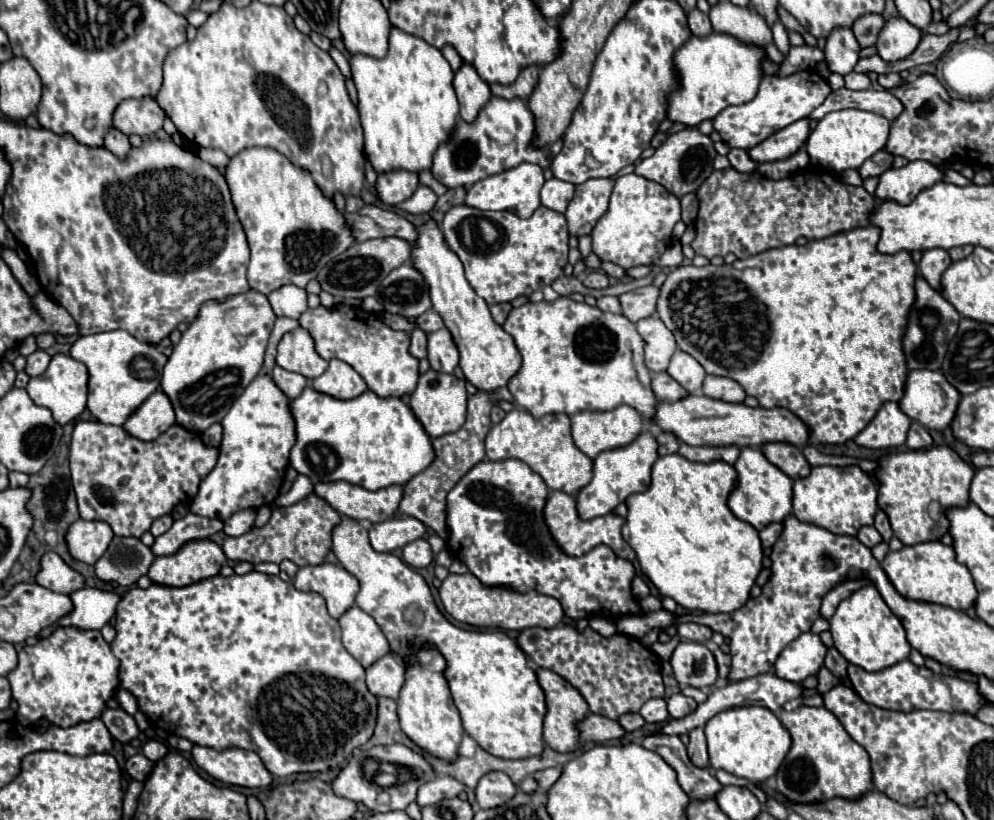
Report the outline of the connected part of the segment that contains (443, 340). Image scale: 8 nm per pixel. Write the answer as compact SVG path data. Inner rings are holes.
M447 327L429 335L427 351L429 351L431 369L435 369L435 371L453 373L453 369L459 365L459 351L457 351L457 345Z

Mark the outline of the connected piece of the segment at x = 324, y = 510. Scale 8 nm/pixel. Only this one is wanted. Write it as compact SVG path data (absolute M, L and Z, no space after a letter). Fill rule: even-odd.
M311 493L291 507L273 509L273 515L265 527L251 529L249 533L241 537L227 537L223 543L223 553L235 563L247 561L255 565L255 563L265 563L265 561L281 563L289 559L299 567L317 565L329 553L331 531L339 521L341 521L341 515L325 499Z

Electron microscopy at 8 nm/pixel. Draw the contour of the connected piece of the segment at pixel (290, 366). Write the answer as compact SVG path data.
M303 327L283 335L277 347L275 363L287 371L305 375L309 381L323 375L327 369L327 361L315 353L313 337Z

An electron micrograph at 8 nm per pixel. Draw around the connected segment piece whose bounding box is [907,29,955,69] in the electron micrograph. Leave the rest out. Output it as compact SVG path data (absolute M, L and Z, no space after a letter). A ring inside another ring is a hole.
M949 29L945 35L923 35L917 49L907 57L907 69L921 63L935 63L953 43L955 43L955 29Z

